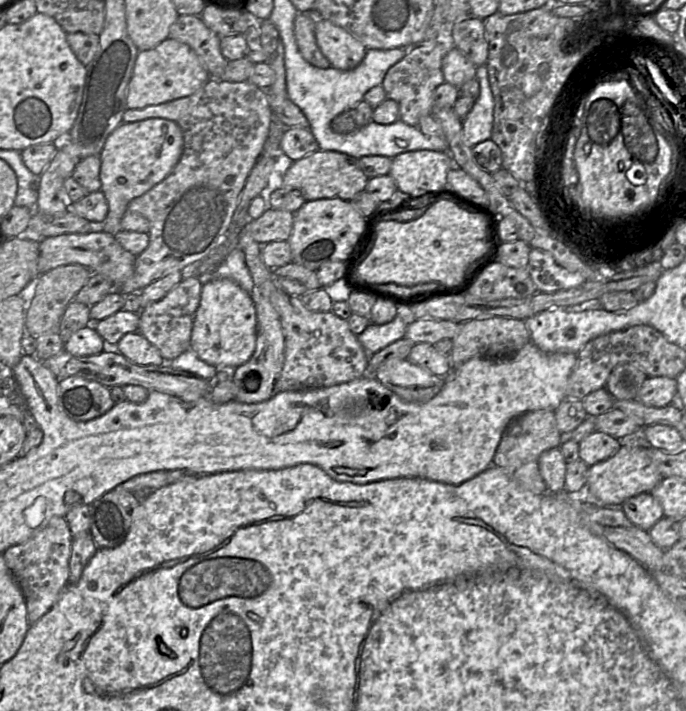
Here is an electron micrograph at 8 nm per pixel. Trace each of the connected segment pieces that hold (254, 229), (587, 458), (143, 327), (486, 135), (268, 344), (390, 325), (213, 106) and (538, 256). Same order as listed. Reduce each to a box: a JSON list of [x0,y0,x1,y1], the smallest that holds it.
[[247,208,294,244],[579,432,622,467],[138,273,202,361],[462,64,494,147],[232,286,285,404],[356,312,410,355],[115,78,273,295],[526,248,586,293]]

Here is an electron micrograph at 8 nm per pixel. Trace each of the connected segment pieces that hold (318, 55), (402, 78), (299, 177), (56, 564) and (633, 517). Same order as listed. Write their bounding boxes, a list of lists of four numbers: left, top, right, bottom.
[[294,12,332,69],[382,38,450,127],[282,151,369,201],[2,516,73,623],[620,493,664,531]]

